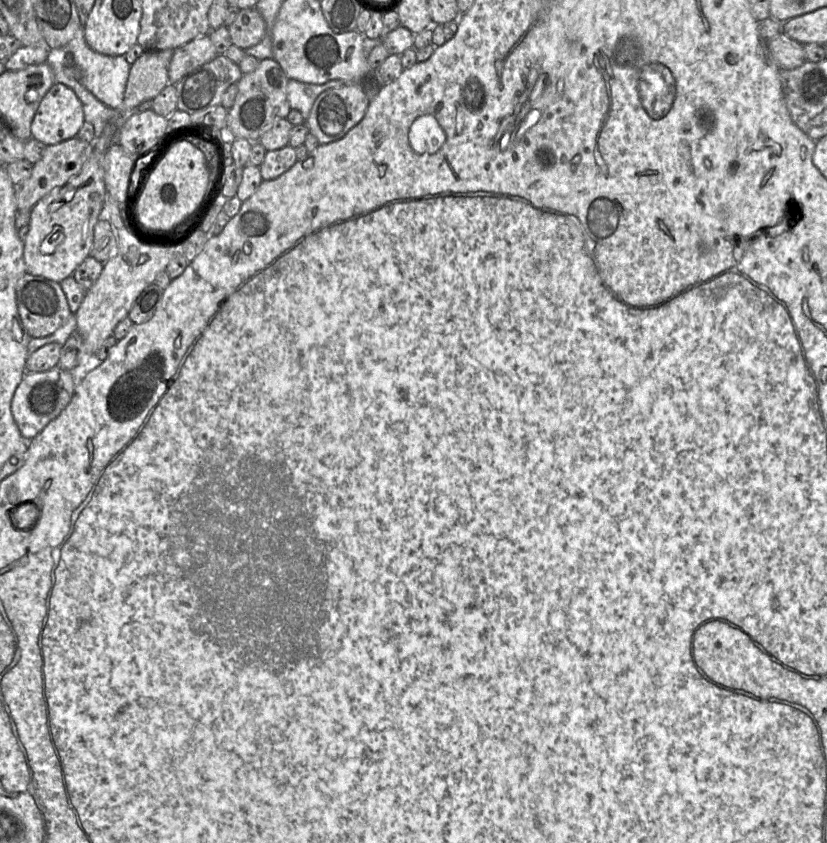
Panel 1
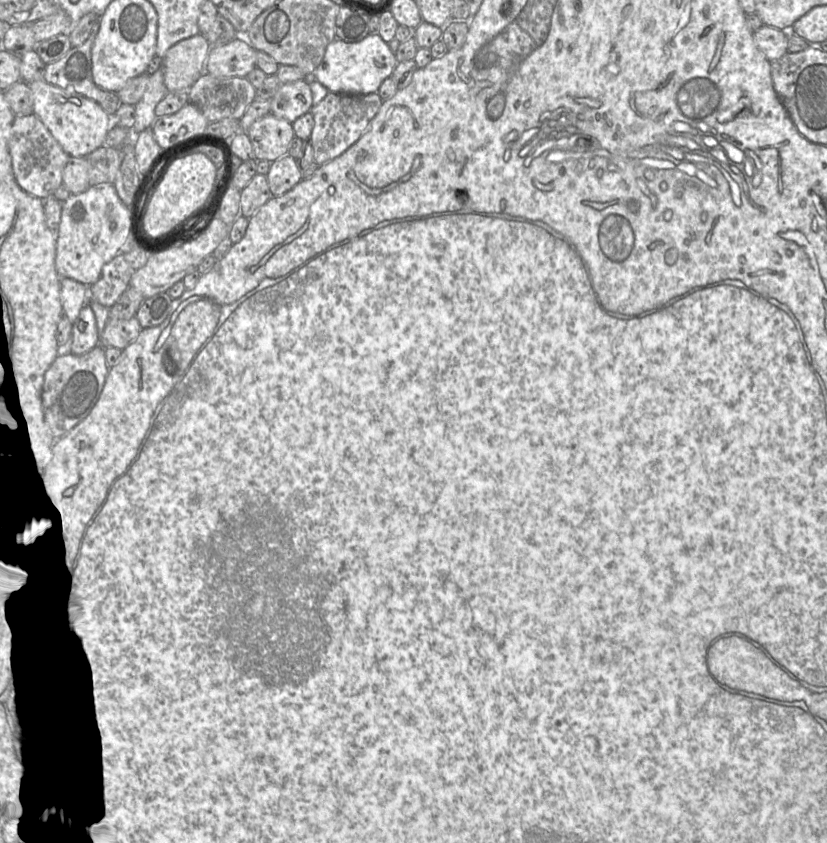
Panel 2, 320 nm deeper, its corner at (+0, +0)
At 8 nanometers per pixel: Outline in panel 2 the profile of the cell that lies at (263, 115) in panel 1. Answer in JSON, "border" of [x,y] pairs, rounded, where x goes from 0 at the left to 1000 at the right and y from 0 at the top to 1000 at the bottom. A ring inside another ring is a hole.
{"border":[[[372,94],[341,100],[326,122],[329,136],[354,146],[378,127]]]}

